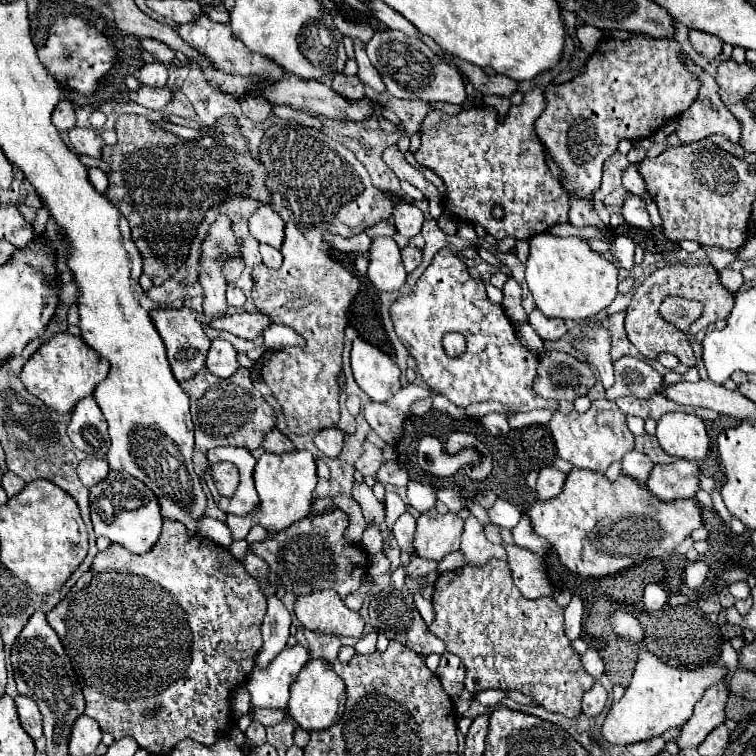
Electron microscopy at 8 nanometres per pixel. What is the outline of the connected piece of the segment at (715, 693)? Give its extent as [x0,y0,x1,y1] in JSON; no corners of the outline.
[678,687,728,747]

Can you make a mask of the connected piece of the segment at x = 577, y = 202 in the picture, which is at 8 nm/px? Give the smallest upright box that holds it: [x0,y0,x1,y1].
[568,197,612,241]

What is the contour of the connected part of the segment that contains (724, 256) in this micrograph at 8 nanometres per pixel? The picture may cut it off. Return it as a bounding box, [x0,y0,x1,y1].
[706,247,736,271]

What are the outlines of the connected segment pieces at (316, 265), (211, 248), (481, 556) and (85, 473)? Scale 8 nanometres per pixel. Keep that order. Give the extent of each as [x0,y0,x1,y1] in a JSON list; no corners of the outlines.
[[250,121,392,435],[200,215,240,317],[462,515,506,567],[78,457,110,489]]

